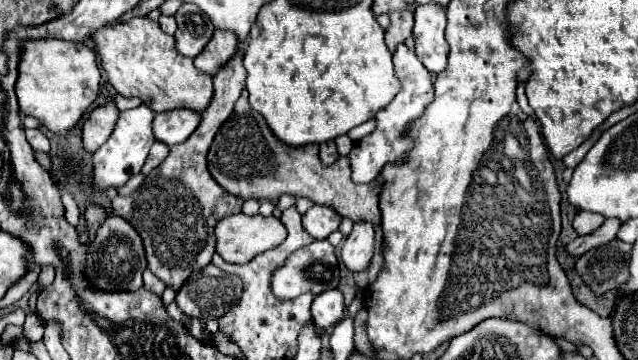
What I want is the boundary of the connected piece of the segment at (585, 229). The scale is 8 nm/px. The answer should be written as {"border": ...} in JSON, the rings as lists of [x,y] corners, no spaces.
{"border":[[[579,211],[573,219],[573,229],[577,235],[587,235],[591,231],[595,231],[595,227],[599,227],[605,220],[601,215],[597,213],[591,213],[591,211]]]}

